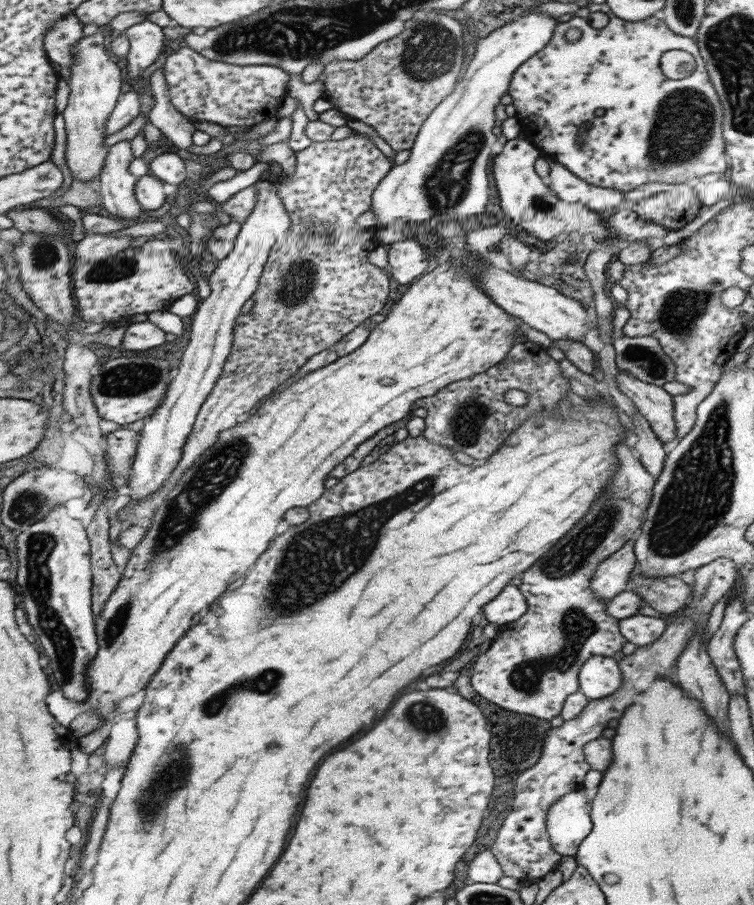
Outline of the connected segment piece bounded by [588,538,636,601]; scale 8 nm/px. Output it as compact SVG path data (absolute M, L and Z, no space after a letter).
M632 538L596 566L588 588L599 600L611 600L628 588L628 576L636 562L633 547Z

